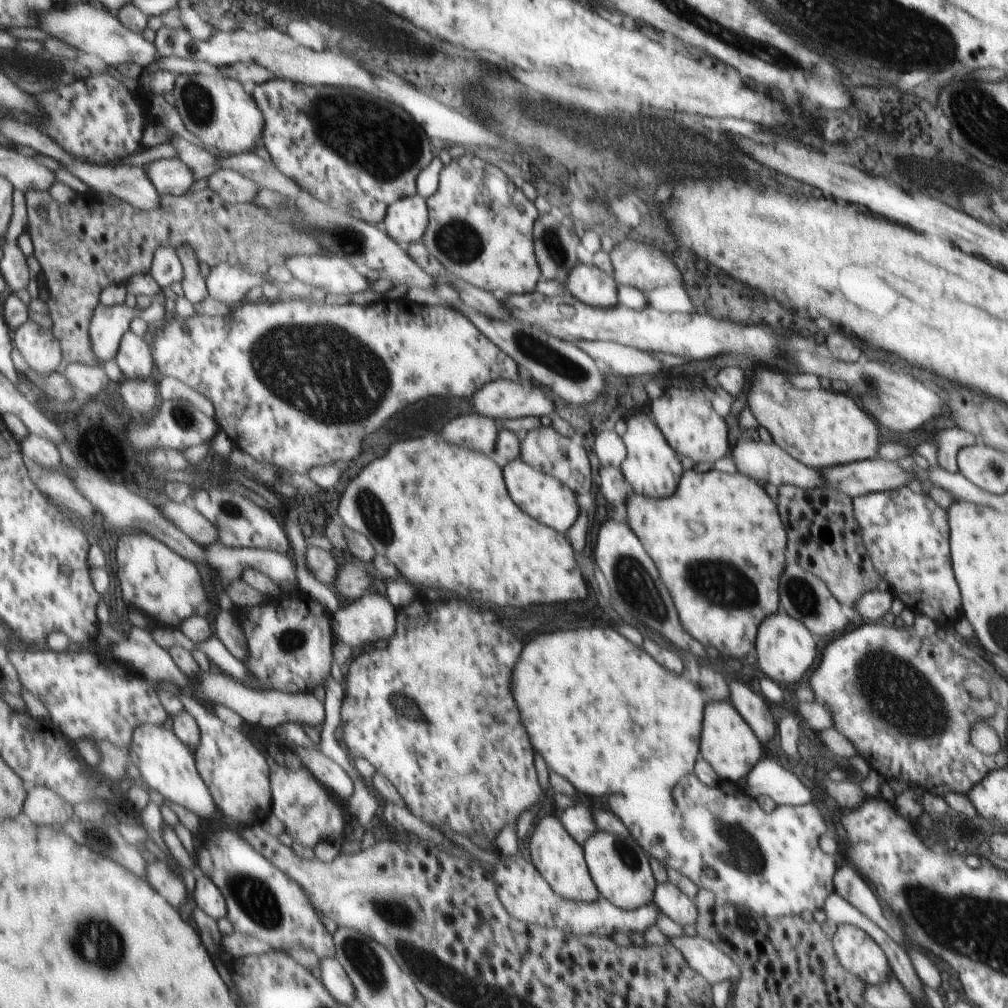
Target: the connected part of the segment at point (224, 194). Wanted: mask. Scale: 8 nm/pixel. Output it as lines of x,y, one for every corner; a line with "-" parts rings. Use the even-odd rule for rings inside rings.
229,169
215,171
207,178
208,186
227,203
251,203
261,188
249,177

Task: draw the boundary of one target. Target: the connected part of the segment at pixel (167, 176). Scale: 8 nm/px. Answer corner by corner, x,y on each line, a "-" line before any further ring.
177,156
151,162
147,166
147,174
161,197
185,195
185,192
195,184
193,172

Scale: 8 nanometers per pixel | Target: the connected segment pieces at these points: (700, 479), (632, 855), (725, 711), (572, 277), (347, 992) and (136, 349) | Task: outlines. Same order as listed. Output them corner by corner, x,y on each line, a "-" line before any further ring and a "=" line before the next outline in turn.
693,469
685,470
684,474
681,475
681,480
679,482
679,486
677,486
676,490
672,492
669,496
659,497
659,498
651,498
648,496
643,496
640,494
629,494
627,498
624,500
625,505
625,524
628,525
630,529
632,529
637,536
641,536
641,544
647,550
648,555
651,557
653,564
656,565
657,572
660,575
660,579
664,583
664,587
668,589
668,592
671,594
672,597
672,603
676,607
676,613
679,617
679,620
681,620
681,624
683,624
684,631
688,632
695,640
700,641
700,643
705,648
715,648
715,650
718,650
721,652
721,654
725,654
726,658
729,658
727,654
735,654
735,660
739,658
739,660
743,660
745,656
749,656
749,652
753,652
753,648
756,647
756,636
757,631
759,630
759,626
765,618
767,618
769,615
772,615
773,613
777,612
777,610
780,610
779,608
779,588
777,588
777,578
773,578
775,574
781,574
781,566
783,566
783,550
785,550
785,532
783,532
783,527
781,522
779,522
779,518
777,518
777,510
775,510
775,504
767,498
767,494
757,486
754,480
749,480
750,477
743,476
741,473
738,473
737,471
733,472
733,474
728,474
726,472
719,471
719,469
710,469
709,471
698,473
694,472
=
605,831
593,833
584,842
584,861
589,864
589,872
599,896
624,911
645,906
652,899
653,876
647,856
639,844
631,837
622,837
=
729,700
705,702
700,736
700,756
711,766
719,780
736,782
746,776
761,758
761,740
=
576,262
566,276
564,284
567,286
569,293
576,299
579,299
583,304
602,309
615,307
618,304
616,299
617,284
614,281
614,278
595,266
589,268
589,266
=
338,958
321,959
319,970
321,979
329,989
329,992
332,993
333,998
342,1005
353,1006
353,1002
358,1000
356,988
=
129,329
121,339
115,363
127,379
149,378
153,372
154,358
151,344

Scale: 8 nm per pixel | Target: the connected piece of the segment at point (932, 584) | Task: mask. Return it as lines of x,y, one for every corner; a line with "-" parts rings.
907,487
869,493
851,499
852,513
860,526
860,537
869,560
880,574
880,580
887,582
891,596
899,599
913,614
919,613
930,618
938,627
953,627
961,618
961,612
958,586
953,580
949,564
946,510
942,509
932,497
927,496
925,491
913,493

